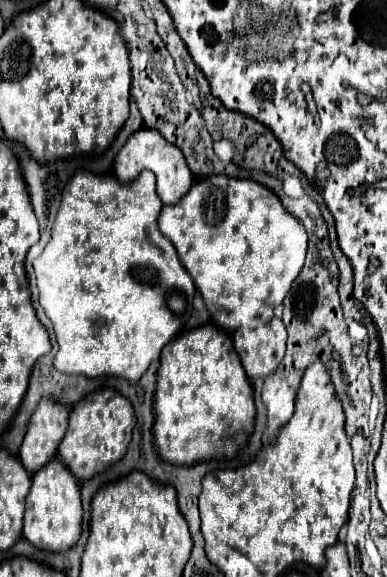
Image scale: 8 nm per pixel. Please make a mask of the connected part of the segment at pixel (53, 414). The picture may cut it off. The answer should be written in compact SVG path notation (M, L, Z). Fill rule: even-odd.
M42 399L36 407L20 447L20 461L26 471L42 469L54 455L68 429L68 409L52 399Z

